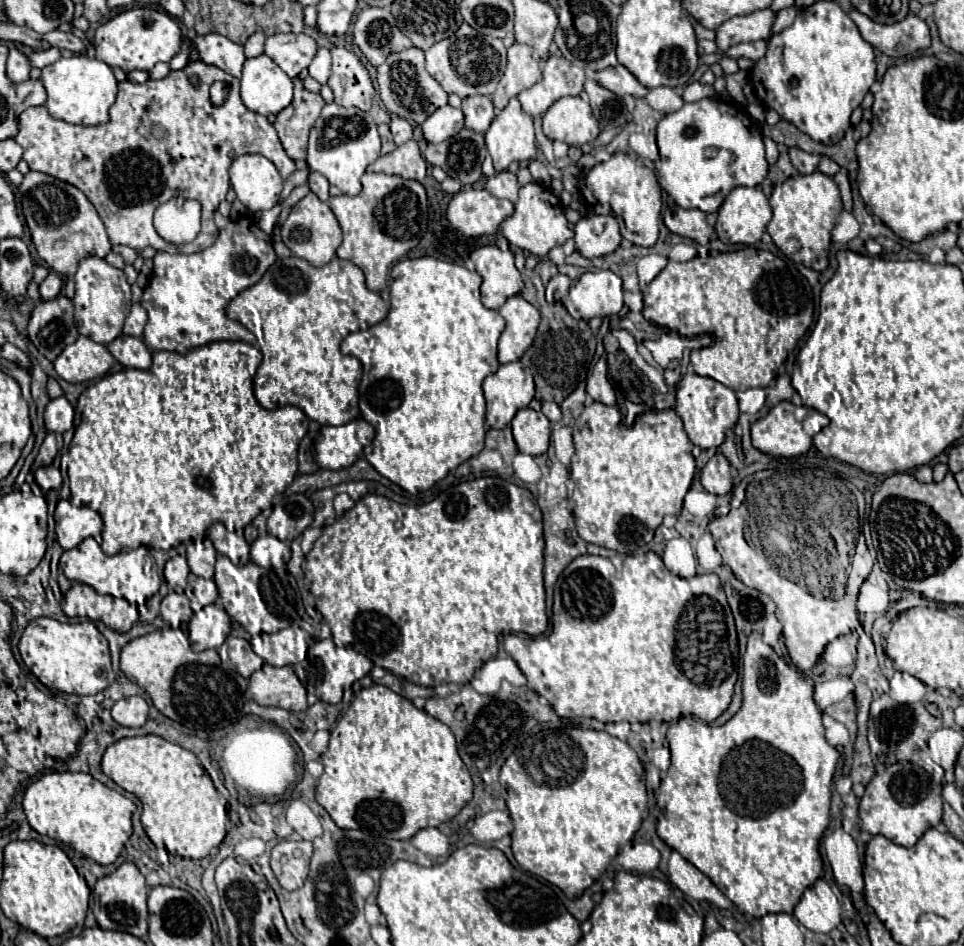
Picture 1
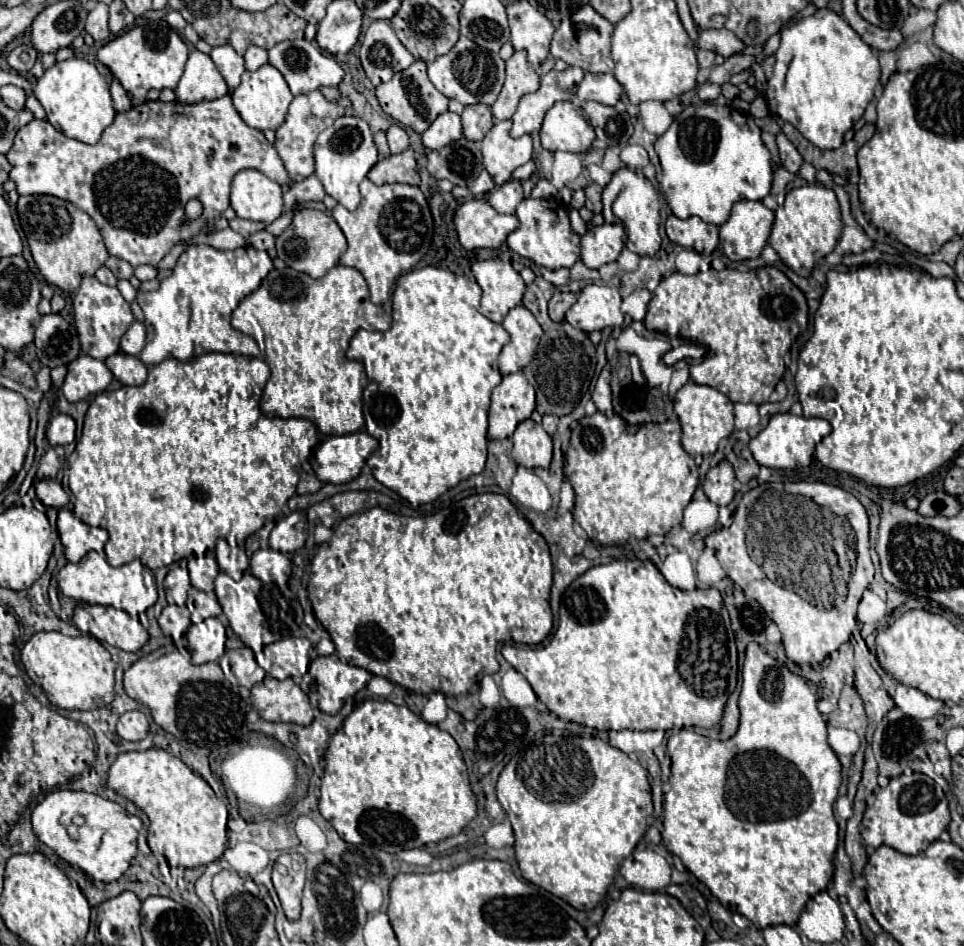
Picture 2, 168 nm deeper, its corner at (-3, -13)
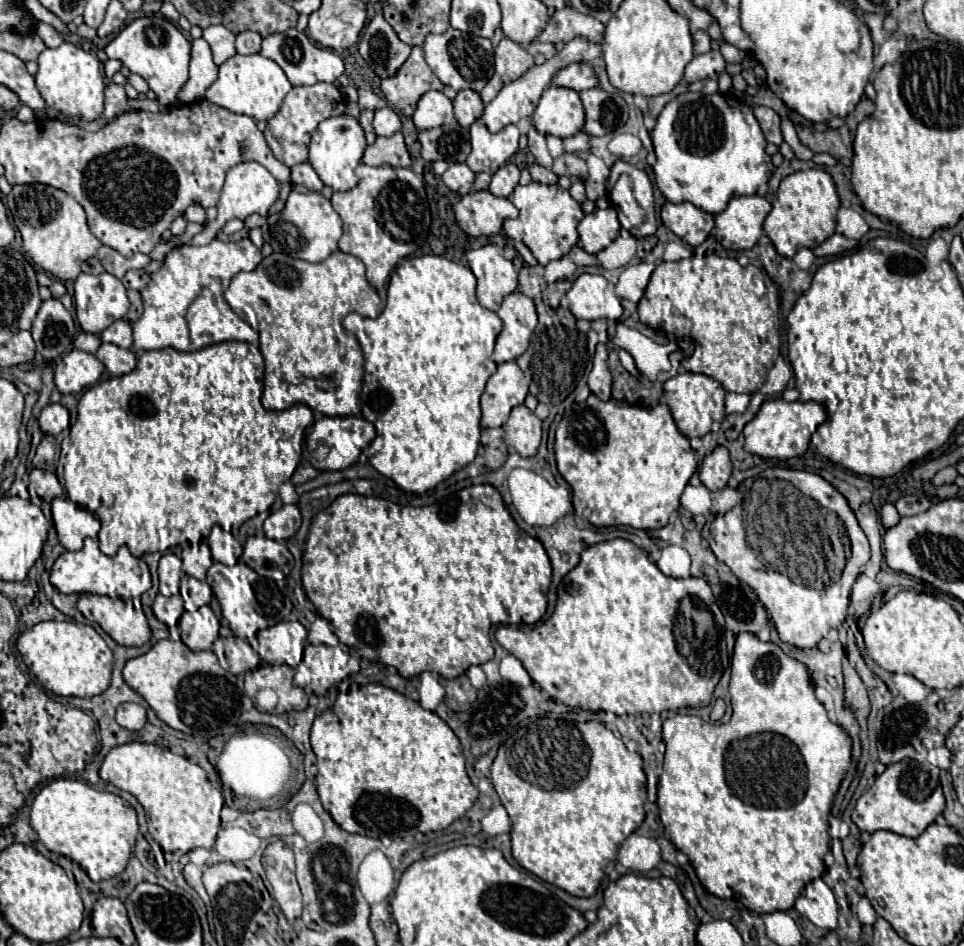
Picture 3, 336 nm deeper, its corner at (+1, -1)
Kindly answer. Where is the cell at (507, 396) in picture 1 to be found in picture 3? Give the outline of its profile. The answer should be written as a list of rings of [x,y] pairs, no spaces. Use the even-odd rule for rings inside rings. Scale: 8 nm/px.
[[[515,361],[501,363],[489,377],[487,387],[480,398],[481,427],[503,427],[511,409],[523,405],[529,383]]]

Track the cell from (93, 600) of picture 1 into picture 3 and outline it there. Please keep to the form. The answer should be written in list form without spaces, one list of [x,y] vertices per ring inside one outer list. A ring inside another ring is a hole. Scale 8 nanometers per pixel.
[[[82,593],[77,610],[85,619],[97,621],[101,629],[119,645],[139,647],[151,639],[151,629],[145,613],[137,613],[133,599],[110,598],[106,595]]]

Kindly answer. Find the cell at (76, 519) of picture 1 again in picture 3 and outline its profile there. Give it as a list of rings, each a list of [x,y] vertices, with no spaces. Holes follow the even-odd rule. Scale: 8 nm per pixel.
[[[65,497],[53,499],[51,505],[53,505],[53,523],[59,541],[67,551],[79,551],[83,547],[85,537],[97,539],[101,523],[93,513],[75,505]]]

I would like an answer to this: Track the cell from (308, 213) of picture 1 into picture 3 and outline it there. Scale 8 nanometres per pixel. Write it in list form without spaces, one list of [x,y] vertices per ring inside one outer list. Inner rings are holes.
[[[291,191],[283,211],[271,215],[269,223],[263,229],[265,241],[273,247],[273,251],[285,253],[289,257],[297,257],[309,263],[319,263],[337,251],[337,241],[343,233],[343,221],[337,211],[331,207],[331,201],[321,193],[299,193]]]

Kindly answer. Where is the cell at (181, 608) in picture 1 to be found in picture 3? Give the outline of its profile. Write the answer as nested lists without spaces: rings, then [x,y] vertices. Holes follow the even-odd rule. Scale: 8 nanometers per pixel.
[[[159,593],[154,600],[152,610],[157,619],[169,628],[177,626],[184,611],[182,597],[180,595],[166,597]]]

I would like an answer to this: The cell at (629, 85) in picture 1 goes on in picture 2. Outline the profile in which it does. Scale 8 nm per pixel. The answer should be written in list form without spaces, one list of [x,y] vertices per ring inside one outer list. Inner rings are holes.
[[[585,73],[583,81],[577,85],[577,99],[579,101],[597,101],[603,105],[615,105],[621,99],[621,85],[619,81],[611,75],[593,75],[593,73]]]

